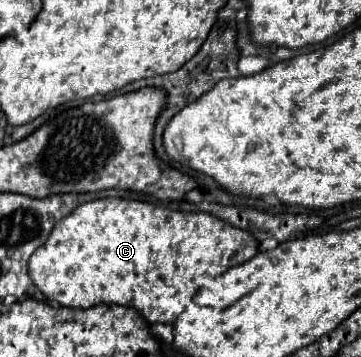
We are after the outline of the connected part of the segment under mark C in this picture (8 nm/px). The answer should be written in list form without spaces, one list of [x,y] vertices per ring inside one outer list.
[[[100,198],[86,202],[58,222],[46,242],[30,258],[34,286],[66,308],[90,308],[96,304],[122,304],[136,308],[148,322],[174,324],[194,294],[214,276],[258,254],[258,240],[206,212],[176,212],[152,202],[126,198]]]

